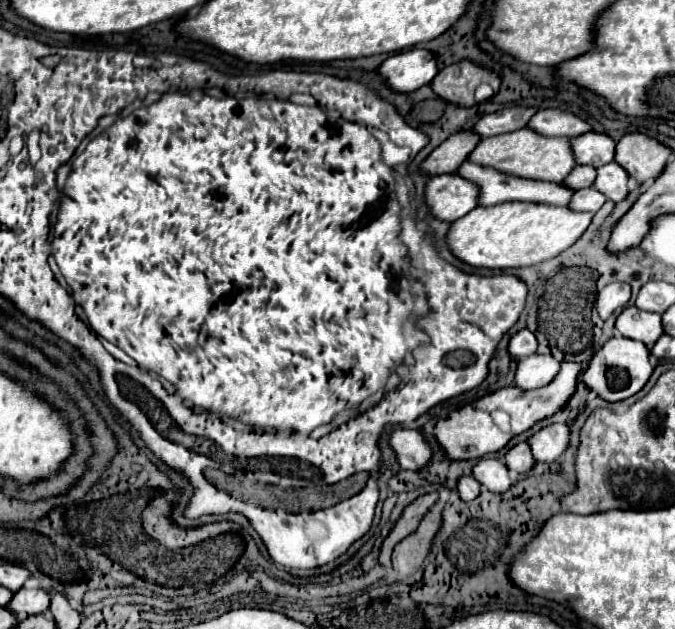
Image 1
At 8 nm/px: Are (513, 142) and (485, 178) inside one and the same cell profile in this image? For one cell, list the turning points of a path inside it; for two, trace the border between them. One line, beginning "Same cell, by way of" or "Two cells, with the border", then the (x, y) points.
Two cells, with the border (468, 160), (471, 160), (474, 164), (488, 165), (488, 168), (495, 168), (512, 176), (526, 177), (528, 180), (563, 182)

